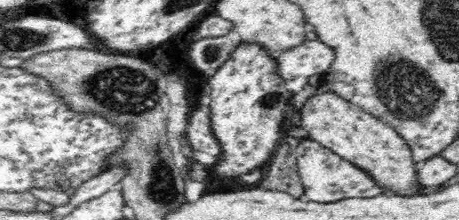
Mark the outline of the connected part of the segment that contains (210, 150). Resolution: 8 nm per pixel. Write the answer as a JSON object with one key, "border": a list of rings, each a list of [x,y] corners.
{"border":[[[196,106],[192,108],[189,112],[189,125],[186,126],[185,136],[192,149],[203,151],[219,160],[222,149],[211,129],[209,106],[205,109]]]}

